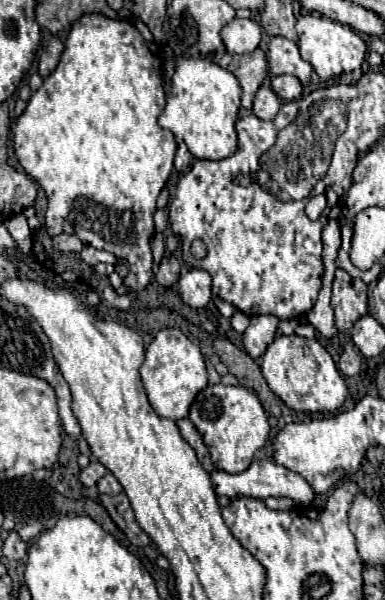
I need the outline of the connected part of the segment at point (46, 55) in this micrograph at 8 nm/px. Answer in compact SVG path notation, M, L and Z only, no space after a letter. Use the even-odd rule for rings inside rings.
M51 36L45 52L43 52L41 58L39 58L39 74L41 74L41 76L49 76L49 74L55 70L63 48L65 48L65 44L59 40L59 36Z

